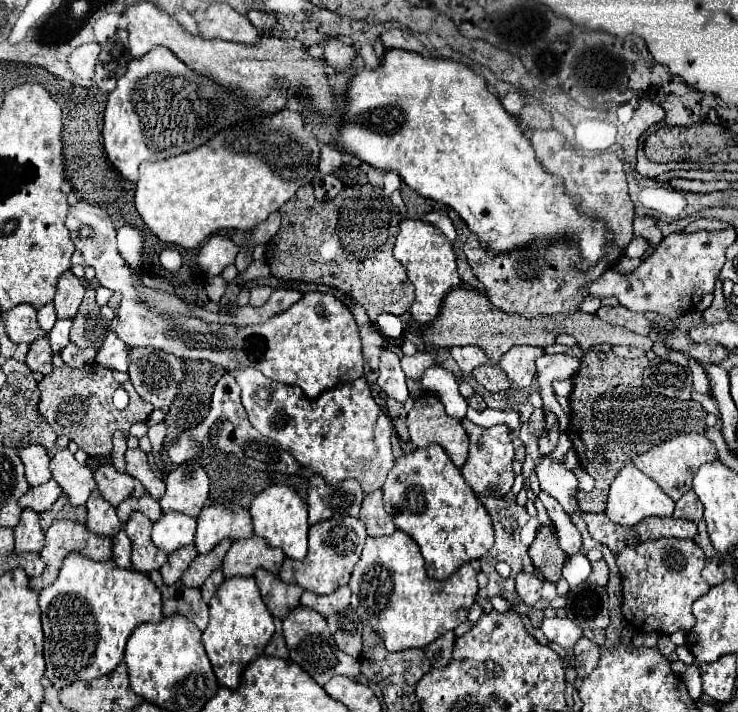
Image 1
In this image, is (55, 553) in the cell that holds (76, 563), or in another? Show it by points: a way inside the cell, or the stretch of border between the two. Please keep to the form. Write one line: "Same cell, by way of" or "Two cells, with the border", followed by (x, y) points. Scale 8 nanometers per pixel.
Two cells, with the border (39, 591), (44, 587), (50, 586), (57, 579), (62, 563), (71, 552), (78, 552), (96, 561), (112, 559)

